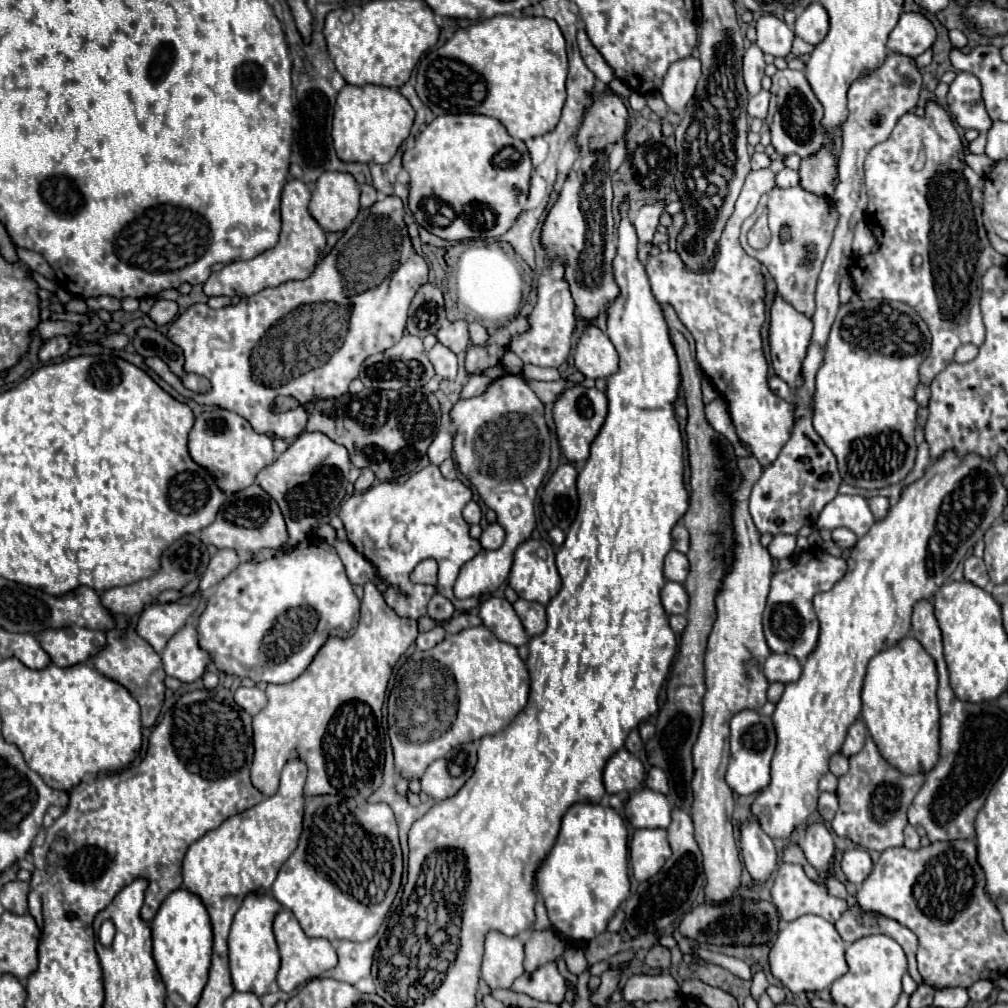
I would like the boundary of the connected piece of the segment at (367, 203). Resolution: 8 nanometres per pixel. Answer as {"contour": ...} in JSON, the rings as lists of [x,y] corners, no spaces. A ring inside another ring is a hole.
{"contour":[[[364,184],[362,186],[362,196],[360,196],[360,206],[362,208],[370,208],[374,202],[376,202],[376,190],[374,190],[374,186]]]}

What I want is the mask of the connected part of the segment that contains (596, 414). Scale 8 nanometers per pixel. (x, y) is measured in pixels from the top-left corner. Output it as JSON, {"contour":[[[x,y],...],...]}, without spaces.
{"contour":[[[570,386],[566,388],[558,400],[554,402],[554,422],[556,422],[556,434],[560,442],[562,454],[570,462],[584,462],[590,454],[590,444],[598,436],[608,412],[608,402],[606,394],[596,390],[596,388],[582,388],[582,386]]]}

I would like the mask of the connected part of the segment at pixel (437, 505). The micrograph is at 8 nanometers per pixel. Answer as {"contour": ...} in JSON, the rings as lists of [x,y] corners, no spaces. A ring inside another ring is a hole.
{"contour":[[[426,466],[412,474],[404,484],[380,482],[362,494],[352,494],[340,508],[338,516],[344,522],[348,542],[366,556],[374,568],[374,584],[386,584],[384,600],[402,618],[420,618],[426,614],[426,604],[438,592],[446,596],[456,610],[472,610],[480,604],[480,598],[472,596],[458,600],[454,596],[454,584],[460,568],[470,562],[480,550],[480,542],[468,534],[468,524],[462,518],[462,508],[470,502],[472,492],[460,480],[446,480],[438,466]],[[434,558],[438,562],[438,584],[412,584],[410,572],[420,560]]]}

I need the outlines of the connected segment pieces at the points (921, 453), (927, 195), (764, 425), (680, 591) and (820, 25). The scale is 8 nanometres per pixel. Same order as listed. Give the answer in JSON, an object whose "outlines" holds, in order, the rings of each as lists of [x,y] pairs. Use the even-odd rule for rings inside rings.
{"outlines":[[[[922,442],[920,446],[918,446],[918,456],[916,456],[916,464],[914,464],[914,470],[908,474],[908,478],[904,480],[904,482],[900,482],[898,486],[900,488],[904,488],[904,486],[908,486],[908,484],[912,484],[912,482],[916,482],[916,480],[920,480],[922,476],[924,476],[924,470],[926,470],[926,466],[930,464],[930,452],[928,452],[928,444],[926,442]]],[[[928,102],[926,104],[926,114],[922,118],[918,118],[914,112],[908,112],[904,114],[892,134],[888,136],[888,140],[876,144],[866,160],[864,160],[864,184],[866,184],[866,192],[868,192],[868,226],[876,238],[876,250],[864,258],[856,258],[856,262],[852,260],[850,264],[850,276],[852,276],[852,282],[854,282],[854,288],[856,288],[856,294],[862,298],[862,300],[900,300],[900,302],[906,302],[910,304],[918,314],[922,314],[922,318],[926,320],[928,328],[930,328],[930,334],[932,334],[932,352],[930,356],[922,362],[920,366],[920,382],[922,384],[930,384],[934,380],[934,376],[938,372],[942,372],[948,364],[954,362],[954,352],[962,346],[962,344],[974,344],[974,346],[980,346],[984,342],[984,324],[982,324],[982,312],[980,312],[980,294],[982,294],[982,276],[986,272],[986,268],[990,266],[1004,266],[1006,264],[1006,256],[998,254],[990,242],[988,242],[988,236],[986,236],[986,228],[984,228],[984,222],[982,222],[982,190],[984,190],[984,178],[978,176],[966,162],[964,162],[964,146],[962,146],[962,140],[958,136],[958,130],[956,126],[952,124],[952,118],[950,114],[936,102]],[[914,254],[920,254],[922,256],[922,266],[914,266],[912,264],[912,258]]],[[[768,168],[750,172],[746,176],[734,214],[724,228],[722,252],[714,272],[686,272],[686,268],[682,268],[682,260],[678,260],[678,254],[674,252],[650,256],[646,262],[646,274],[656,300],[660,304],[674,306],[678,318],[694,336],[696,358],[702,372],[710,378],[716,392],[726,400],[740,442],[764,468],[778,458],[780,450],[790,440],[798,416],[794,404],[774,396],[768,388],[768,364],[762,354],[760,340],[760,326],[764,322],[764,282],[760,274],[760,262],[742,250],[738,236],[742,222],[756,210],[760,196],[774,186],[774,172]]],[[[666,582],[662,588],[662,604],[668,616],[672,614],[686,614],[688,610],[688,596],[682,584]]],[[[810,4],[798,18],[794,26],[794,34],[804,42],[816,46],[828,34],[828,14],[822,4]]]]}

